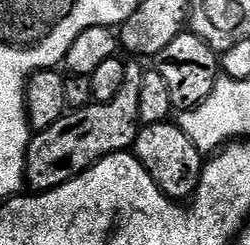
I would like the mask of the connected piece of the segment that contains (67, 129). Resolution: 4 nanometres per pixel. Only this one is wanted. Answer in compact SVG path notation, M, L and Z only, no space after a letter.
M127 64L124 87L120 87L120 95L116 95L116 99L108 103L91 103L83 109L67 112L66 116L52 123L52 127L34 133L26 152L25 184L29 188L31 185L31 190L48 193L88 171L111 153L133 150L140 128L138 112L143 72L143 66Z

